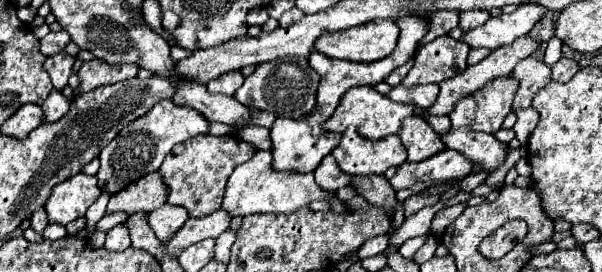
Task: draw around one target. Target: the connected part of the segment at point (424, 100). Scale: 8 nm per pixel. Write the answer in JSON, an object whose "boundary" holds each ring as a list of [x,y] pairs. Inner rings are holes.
{"boundary":[[[428,83],[428,85],[416,85],[416,87],[404,87],[404,85],[398,85],[394,87],[388,97],[392,101],[398,101],[398,103],[414,103],[418,105],[420,109],[428,109],[436,97],[438,97],[438,91],[440,87],[436,83]]]}

